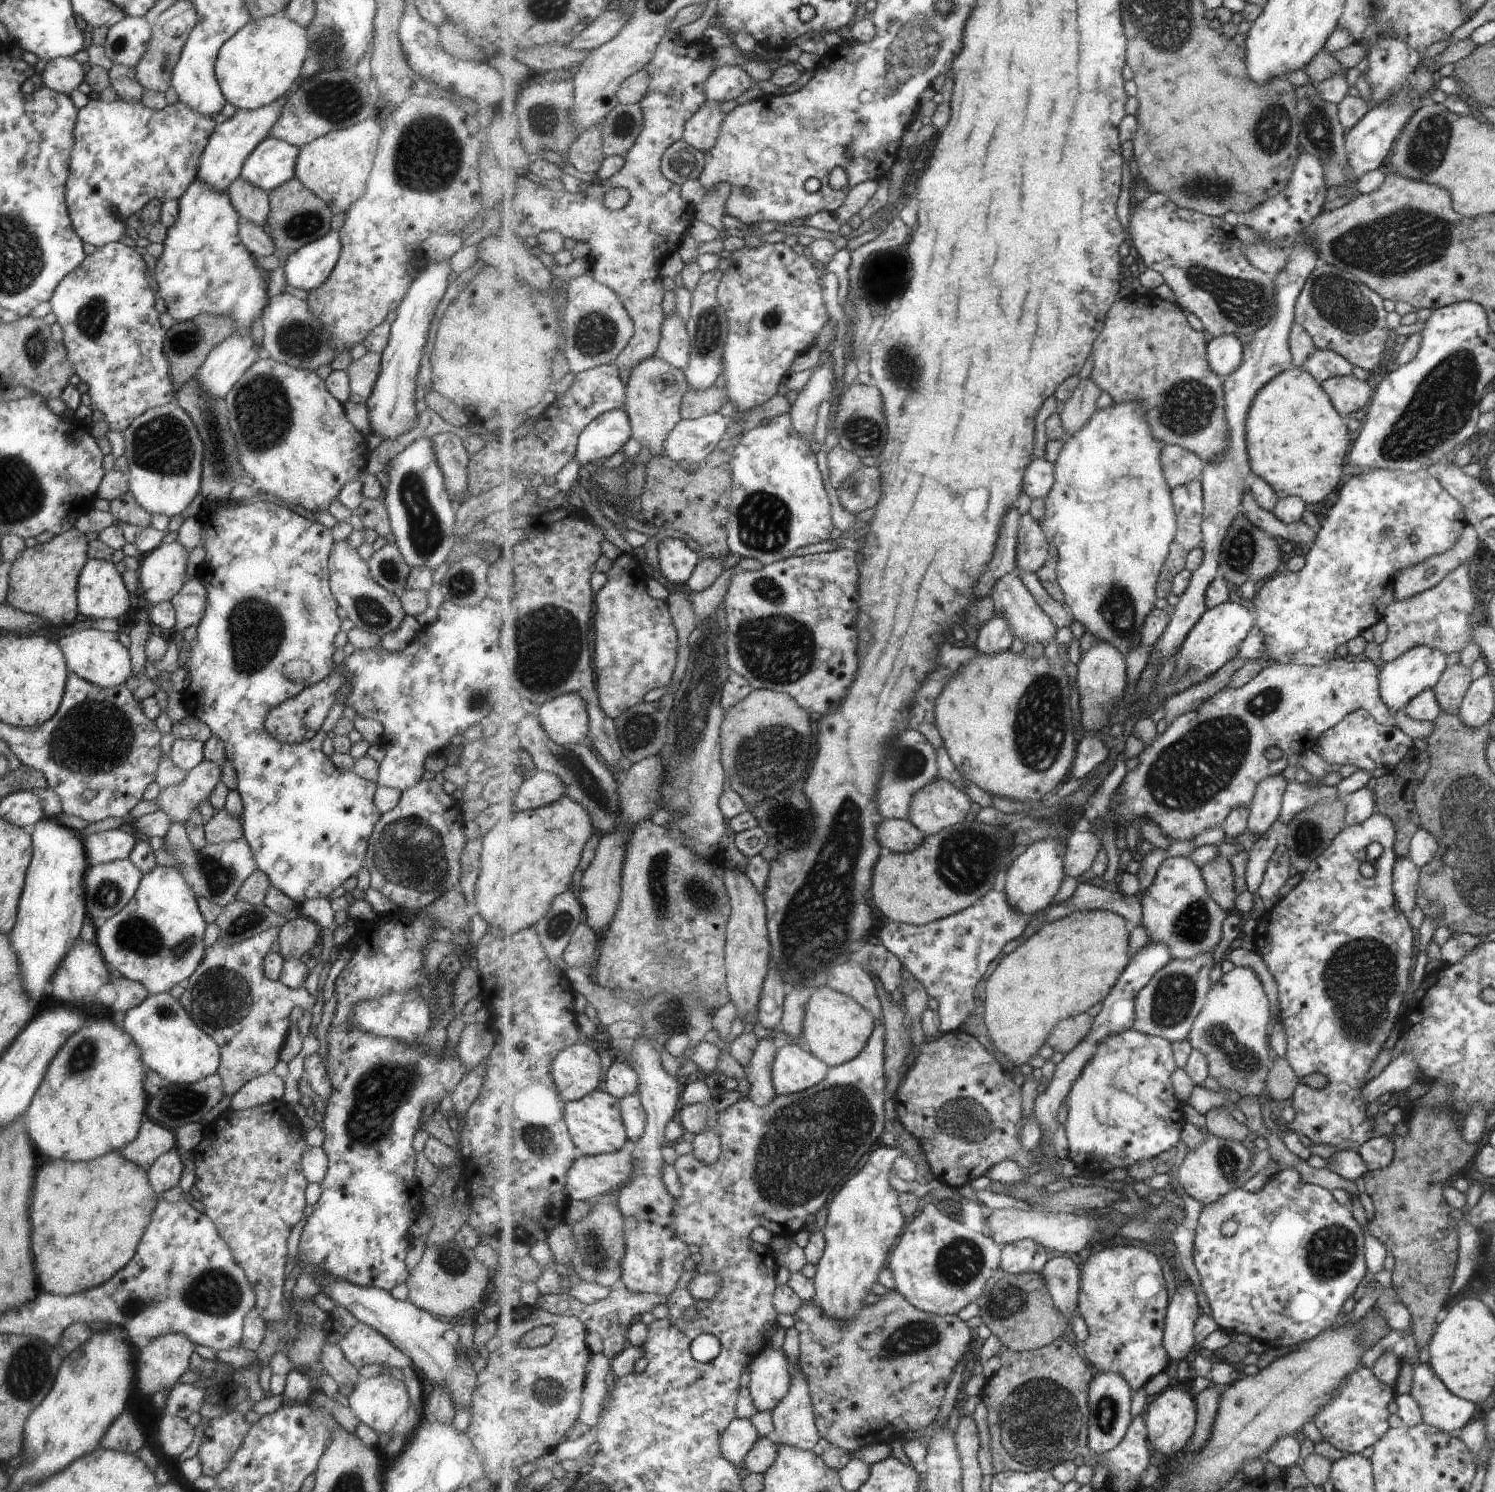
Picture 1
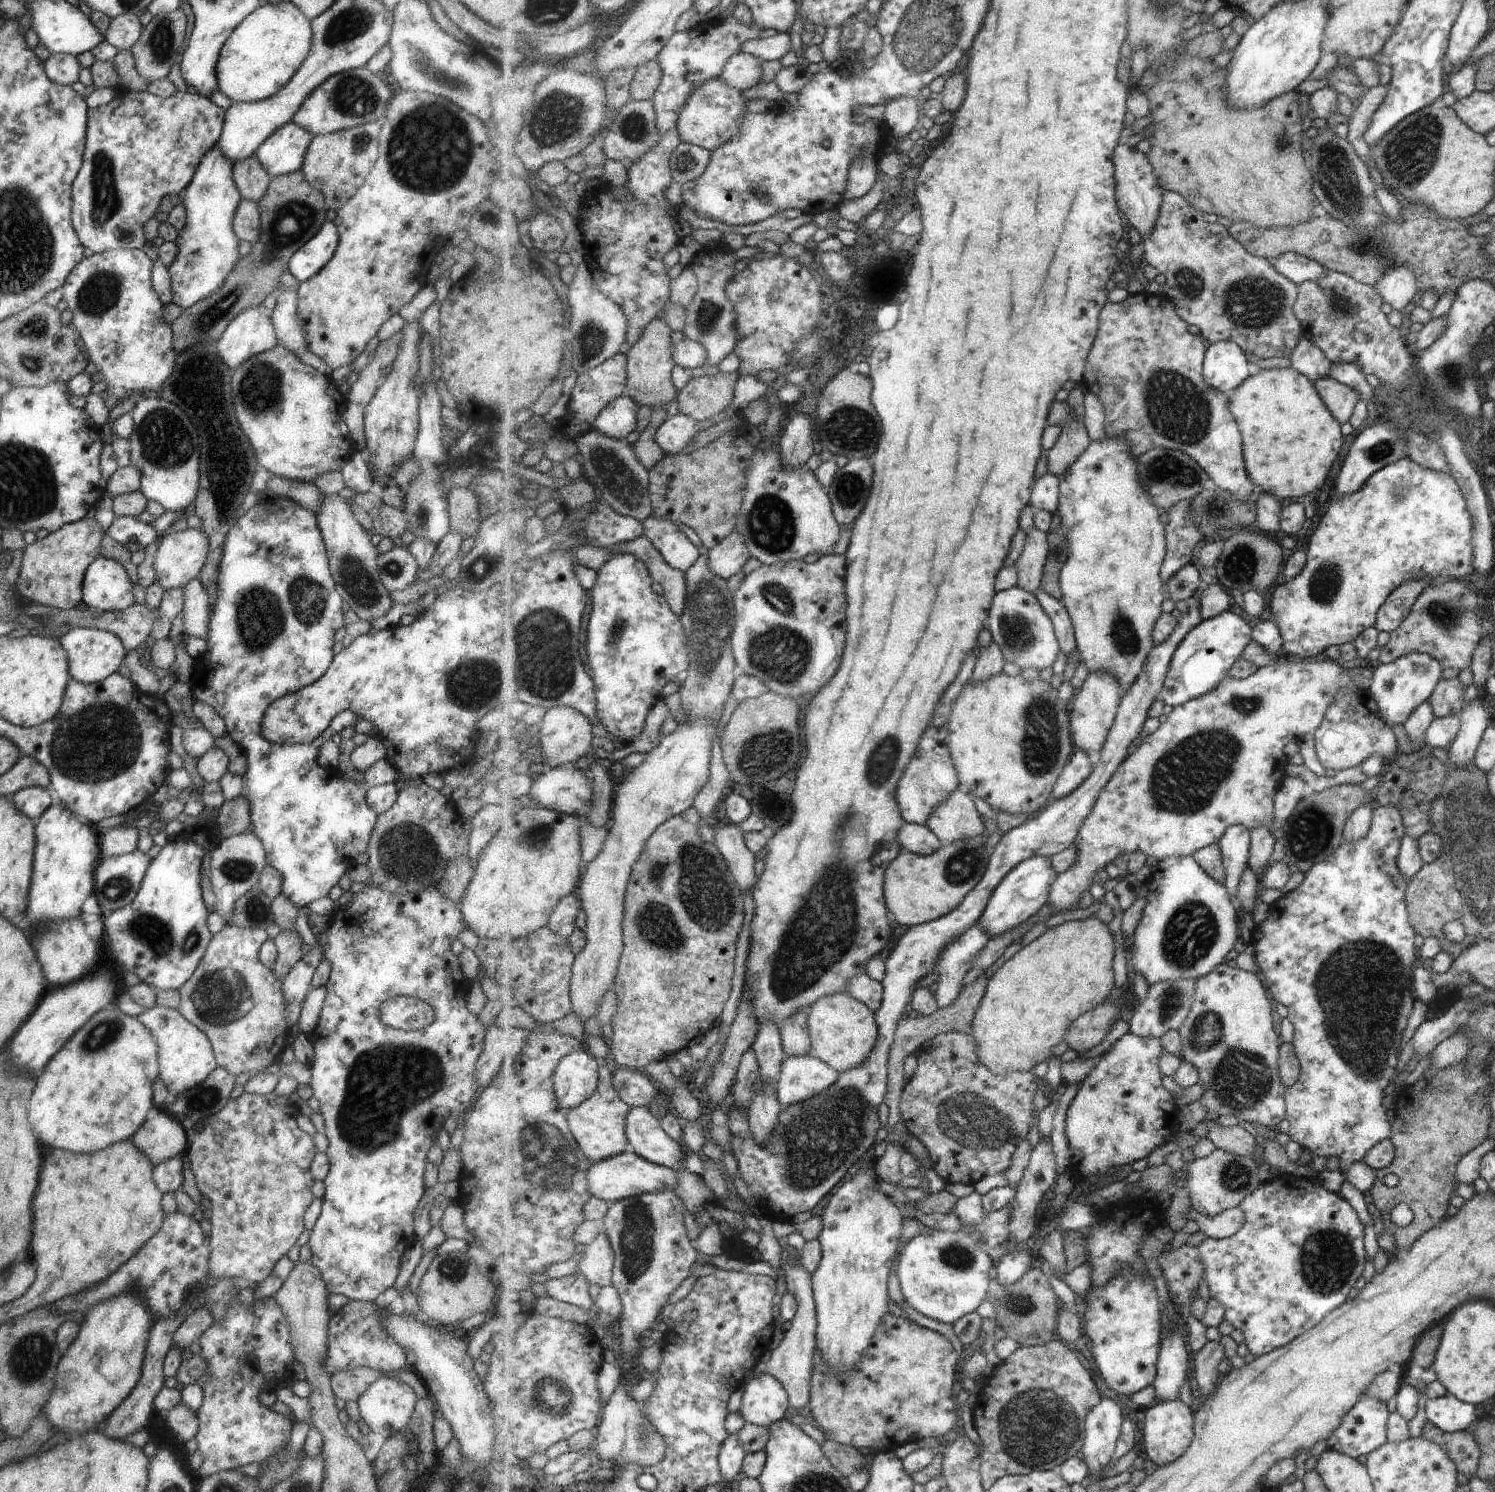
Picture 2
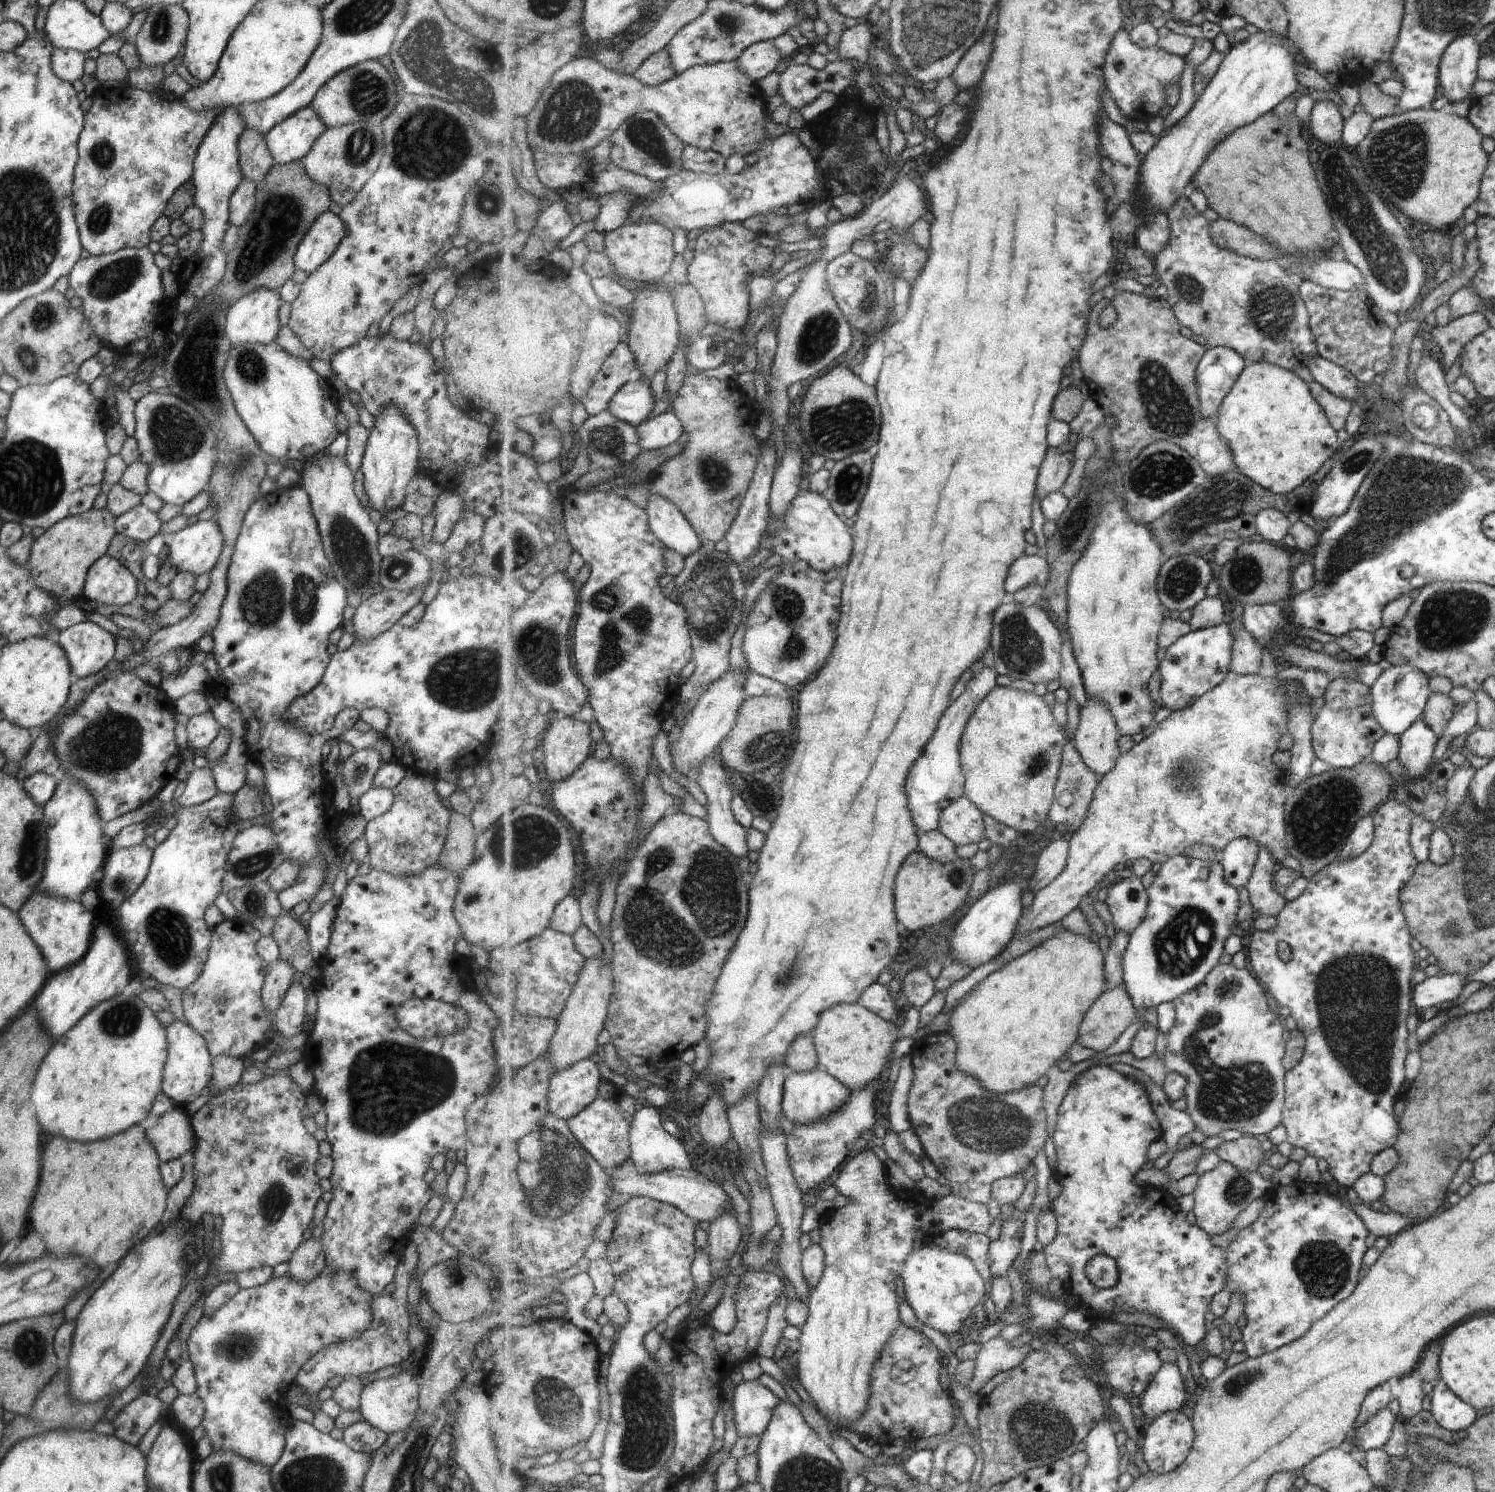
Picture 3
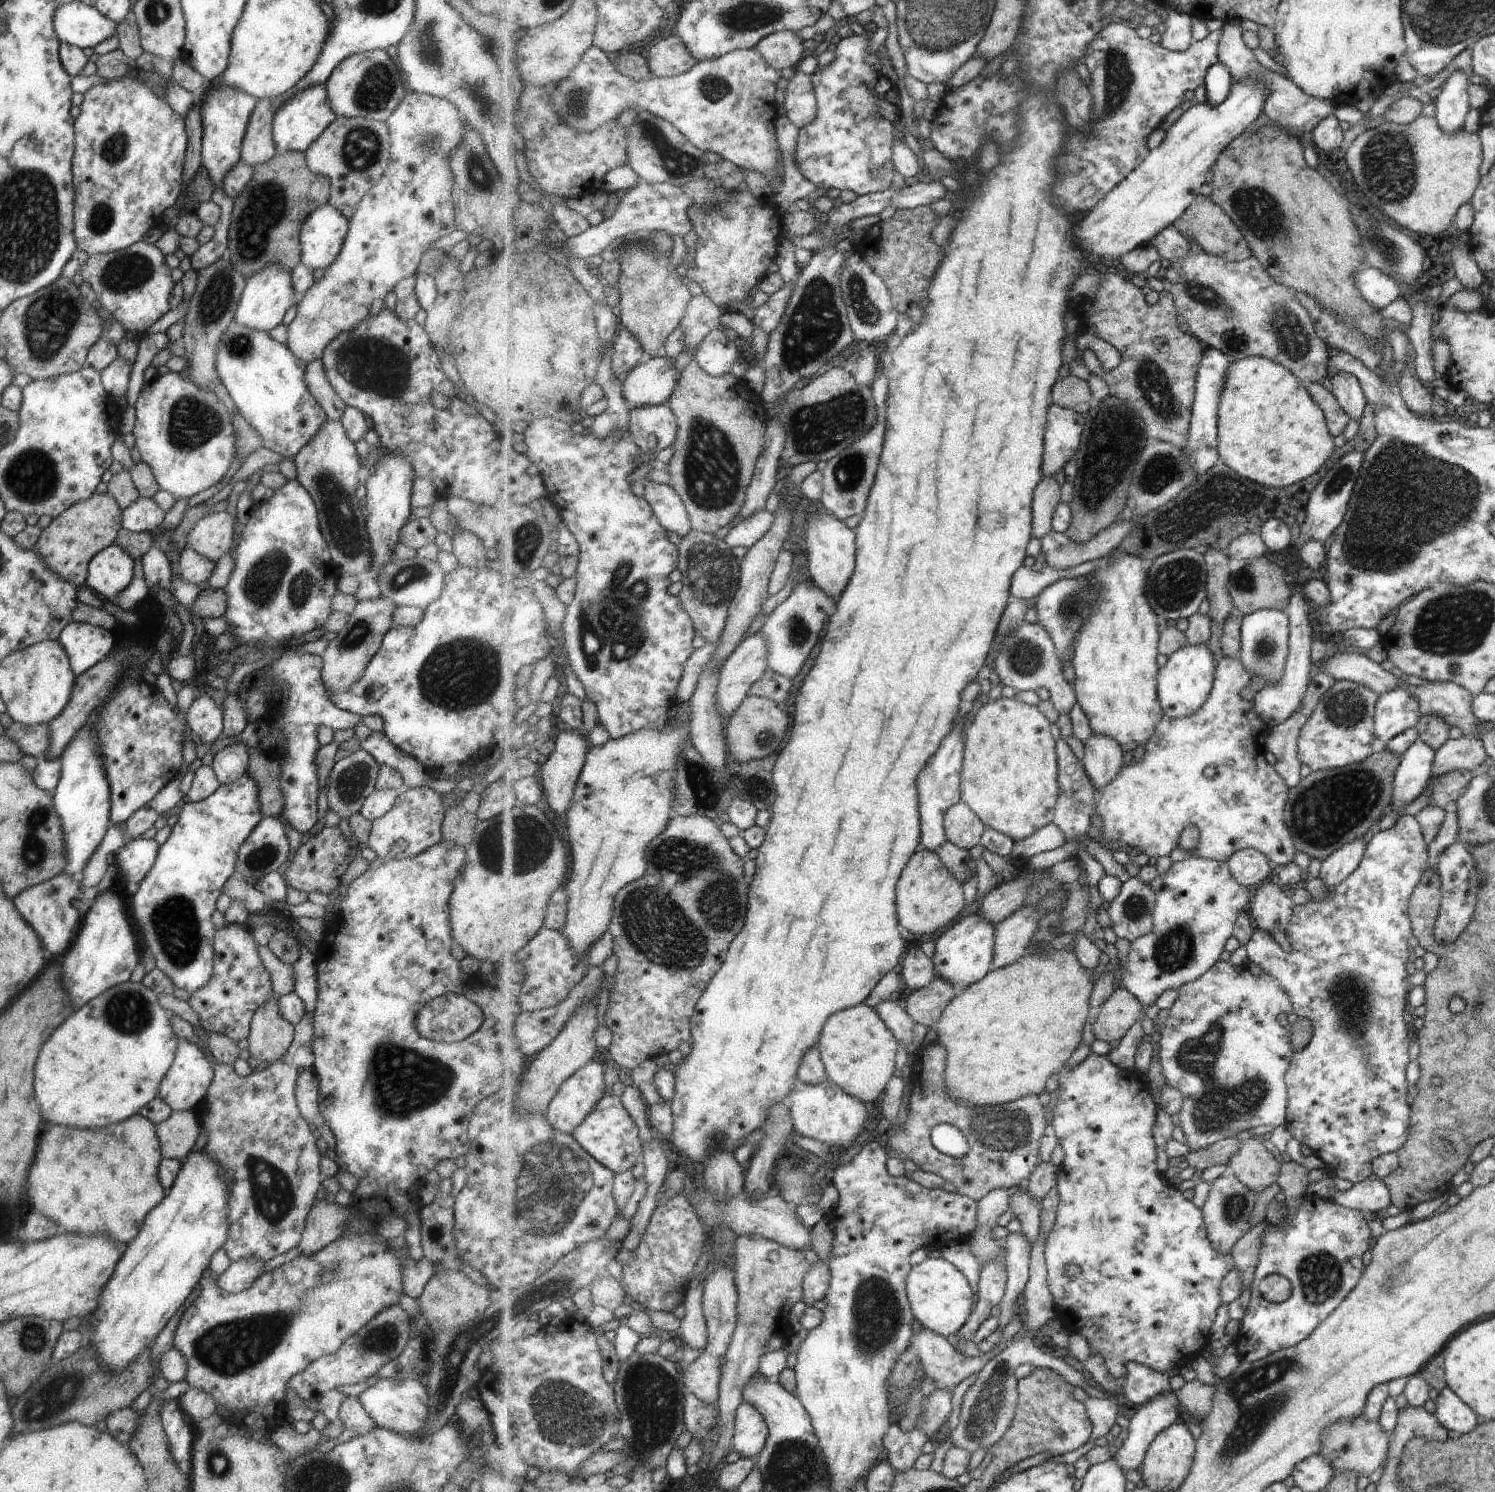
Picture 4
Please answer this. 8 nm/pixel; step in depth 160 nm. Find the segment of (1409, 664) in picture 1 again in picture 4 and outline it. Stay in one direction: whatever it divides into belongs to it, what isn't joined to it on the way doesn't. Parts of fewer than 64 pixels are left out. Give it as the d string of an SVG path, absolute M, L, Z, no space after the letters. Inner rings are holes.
M1396 688L1380 694L1372 716L1378 744L1385 744L1405 729L1414 727L1421 715L1418 708L1416 698L1405 689Z

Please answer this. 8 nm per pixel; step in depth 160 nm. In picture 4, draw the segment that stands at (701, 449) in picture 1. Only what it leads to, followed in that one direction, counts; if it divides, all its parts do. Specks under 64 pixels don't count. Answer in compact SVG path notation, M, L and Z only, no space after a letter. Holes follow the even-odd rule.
M666 403L631 407L629 431L643 452L656 456L677 440L677 417Z

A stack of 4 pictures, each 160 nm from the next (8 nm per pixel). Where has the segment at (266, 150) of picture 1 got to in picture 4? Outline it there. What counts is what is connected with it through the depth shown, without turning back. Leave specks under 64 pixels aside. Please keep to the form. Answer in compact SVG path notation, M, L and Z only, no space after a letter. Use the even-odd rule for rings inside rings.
M313 83L311 86L299 89L286 98L274 112L272 118L272 139L275 155L285 151L304 150L317 138L318 134L335 118L329 106L324 83Z

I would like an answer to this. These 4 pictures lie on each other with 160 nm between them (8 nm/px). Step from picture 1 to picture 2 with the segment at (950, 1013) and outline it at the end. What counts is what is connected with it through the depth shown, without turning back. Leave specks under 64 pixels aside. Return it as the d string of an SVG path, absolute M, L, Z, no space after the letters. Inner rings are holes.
M980 920L964 935L947 945L936 972L939 974L935 988L937 1004L940 1008L951 1006L963 990L965 982L972 976L969 972L978 952L987 946L991 936L980 925Z

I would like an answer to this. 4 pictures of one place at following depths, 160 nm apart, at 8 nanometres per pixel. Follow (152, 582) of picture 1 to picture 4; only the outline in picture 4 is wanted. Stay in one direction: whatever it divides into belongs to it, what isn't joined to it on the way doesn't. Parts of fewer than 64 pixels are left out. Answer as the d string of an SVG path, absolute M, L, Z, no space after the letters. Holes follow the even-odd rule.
M227 511L207 513L190 528L186 547L202 557L216 561L232 548L231 534L235 524L235 515Z

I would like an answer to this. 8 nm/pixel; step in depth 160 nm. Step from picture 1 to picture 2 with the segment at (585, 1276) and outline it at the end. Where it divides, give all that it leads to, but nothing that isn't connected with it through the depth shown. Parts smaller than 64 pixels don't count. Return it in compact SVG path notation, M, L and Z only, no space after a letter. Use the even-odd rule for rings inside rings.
M605 1230L592 1243L580 1247L577 1257L578 1272L583 1273L590 1283L603 1288L612 1285L615 1251Z

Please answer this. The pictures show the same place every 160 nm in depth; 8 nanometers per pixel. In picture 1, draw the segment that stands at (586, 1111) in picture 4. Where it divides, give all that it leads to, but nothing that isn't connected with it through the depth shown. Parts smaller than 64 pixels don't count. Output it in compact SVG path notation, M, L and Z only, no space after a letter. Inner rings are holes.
M586 1039L559 1053L552 1064L552 1077L565 1102L581 1100L599 1088L604 1078L602 1054Z

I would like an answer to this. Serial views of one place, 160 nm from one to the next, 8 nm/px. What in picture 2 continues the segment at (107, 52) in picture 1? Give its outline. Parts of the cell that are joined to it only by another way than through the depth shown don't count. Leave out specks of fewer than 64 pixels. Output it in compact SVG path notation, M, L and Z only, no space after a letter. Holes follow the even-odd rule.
M125 13L110 18L104 40L107 44L114 46L118 52L127 50L139 38L142 31L138 15Z

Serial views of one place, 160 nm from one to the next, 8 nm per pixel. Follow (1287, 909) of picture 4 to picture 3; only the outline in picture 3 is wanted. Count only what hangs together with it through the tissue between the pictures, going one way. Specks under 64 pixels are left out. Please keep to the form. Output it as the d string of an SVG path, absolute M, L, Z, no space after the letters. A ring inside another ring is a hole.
M1260 846L1260 856L1246 886L1256 916L1273 916L1277 919L1288 904L1275 884L1275 861L1272 853Z

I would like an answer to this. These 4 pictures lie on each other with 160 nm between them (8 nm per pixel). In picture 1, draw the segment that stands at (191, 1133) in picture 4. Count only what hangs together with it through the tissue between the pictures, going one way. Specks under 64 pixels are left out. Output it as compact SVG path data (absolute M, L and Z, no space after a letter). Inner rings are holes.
M145 1117L137 1136L129 1144L125 1144L121 1152L125 1158L129 1158L146 1171L158 1156L177 1148L175 1144L174 1132Z

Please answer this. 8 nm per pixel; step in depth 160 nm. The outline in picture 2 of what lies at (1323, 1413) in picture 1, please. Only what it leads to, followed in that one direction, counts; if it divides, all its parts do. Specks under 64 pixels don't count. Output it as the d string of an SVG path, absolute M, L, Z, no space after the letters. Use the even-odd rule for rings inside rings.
M1364 1393L1353 1405L1342 1424L1326 1438L1328 1448L1357 1458L1386 1443L1385 1423L1389 1412L1385 1403L1369 1399Z

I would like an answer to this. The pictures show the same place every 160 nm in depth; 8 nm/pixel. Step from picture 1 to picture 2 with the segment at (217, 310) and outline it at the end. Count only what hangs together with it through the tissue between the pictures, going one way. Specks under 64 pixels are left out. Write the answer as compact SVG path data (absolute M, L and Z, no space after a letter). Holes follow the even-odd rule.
M213 146L199 159L189 184L182 190L185 224L178 230L175 240L178 246L176 258L166 268L171 285L170 302L182 309L221 286L239 258L232 216L240 194L232 179L232 166L233 163Z

